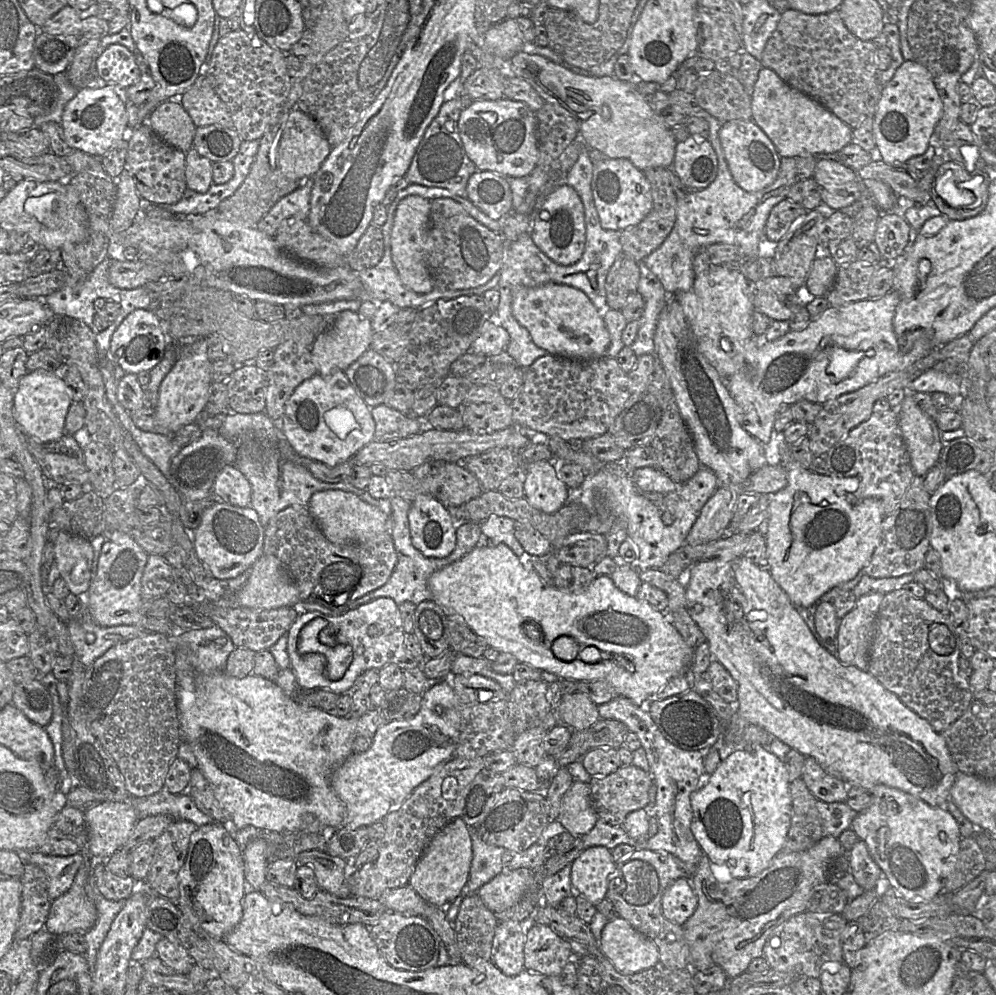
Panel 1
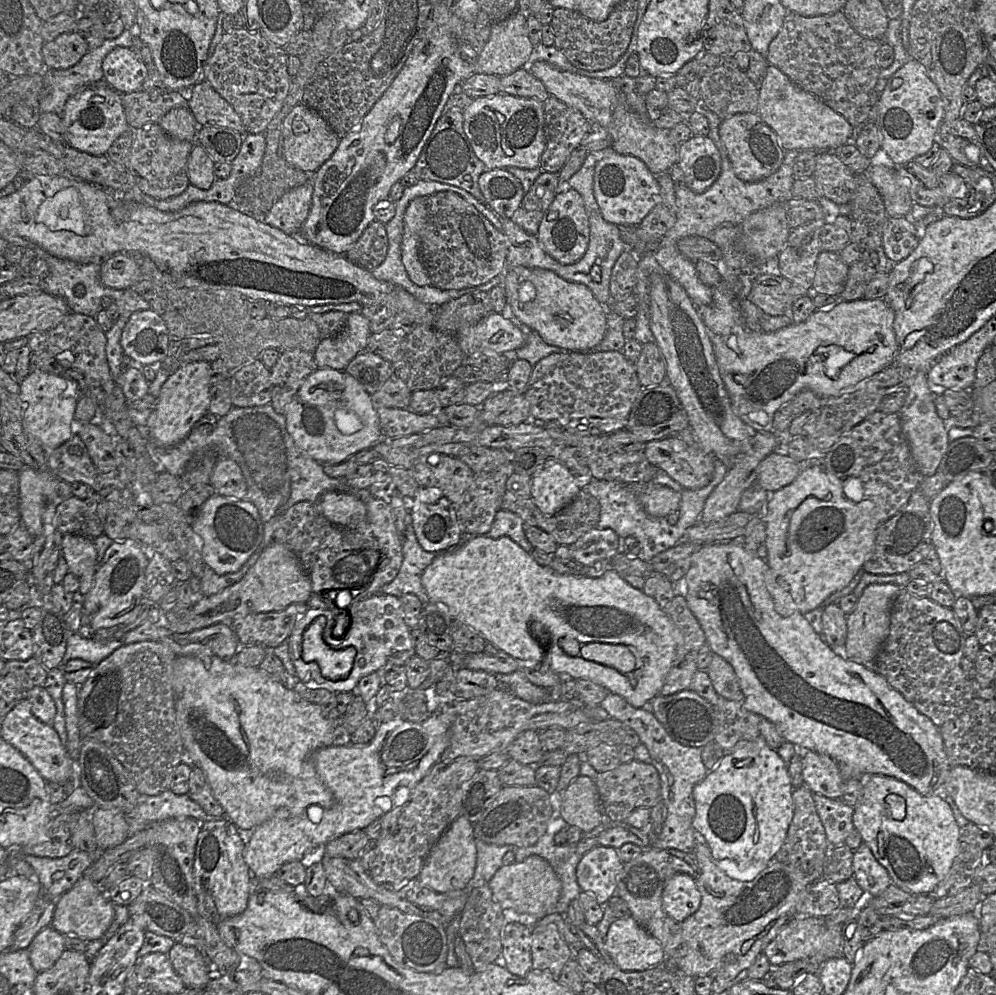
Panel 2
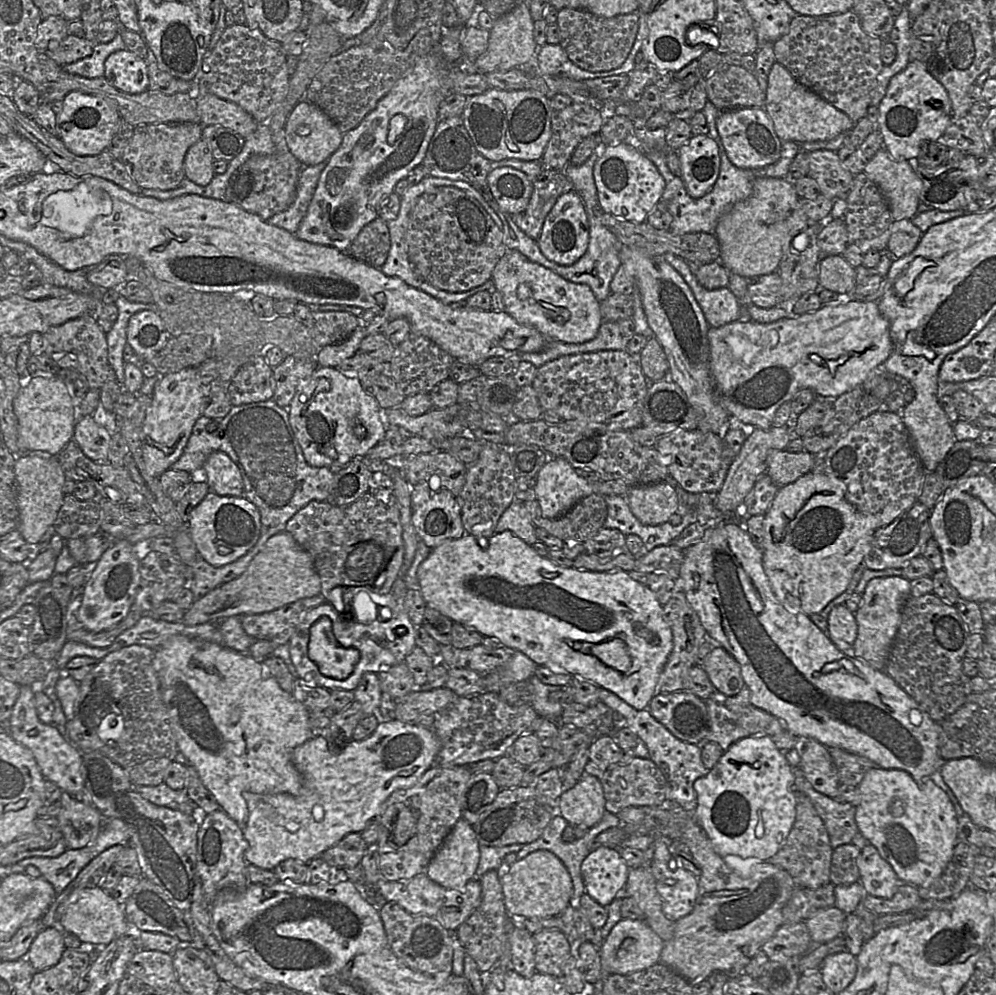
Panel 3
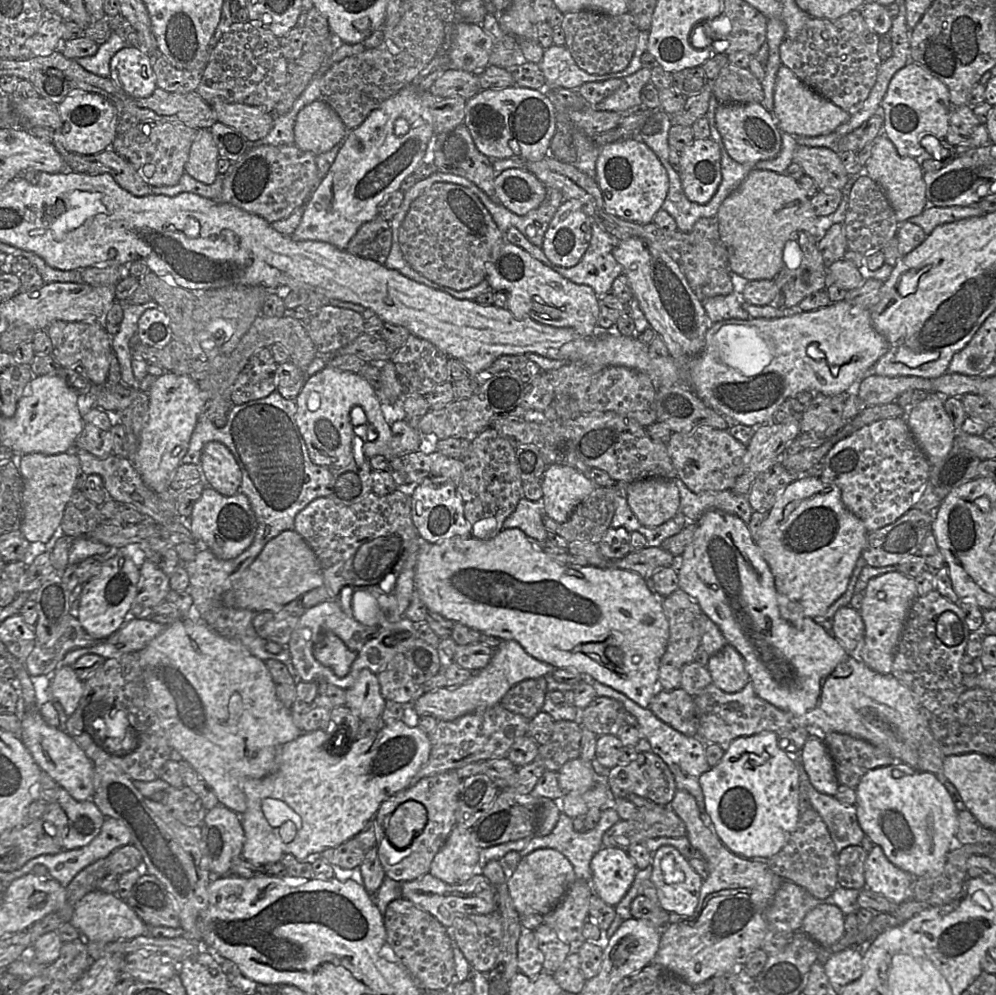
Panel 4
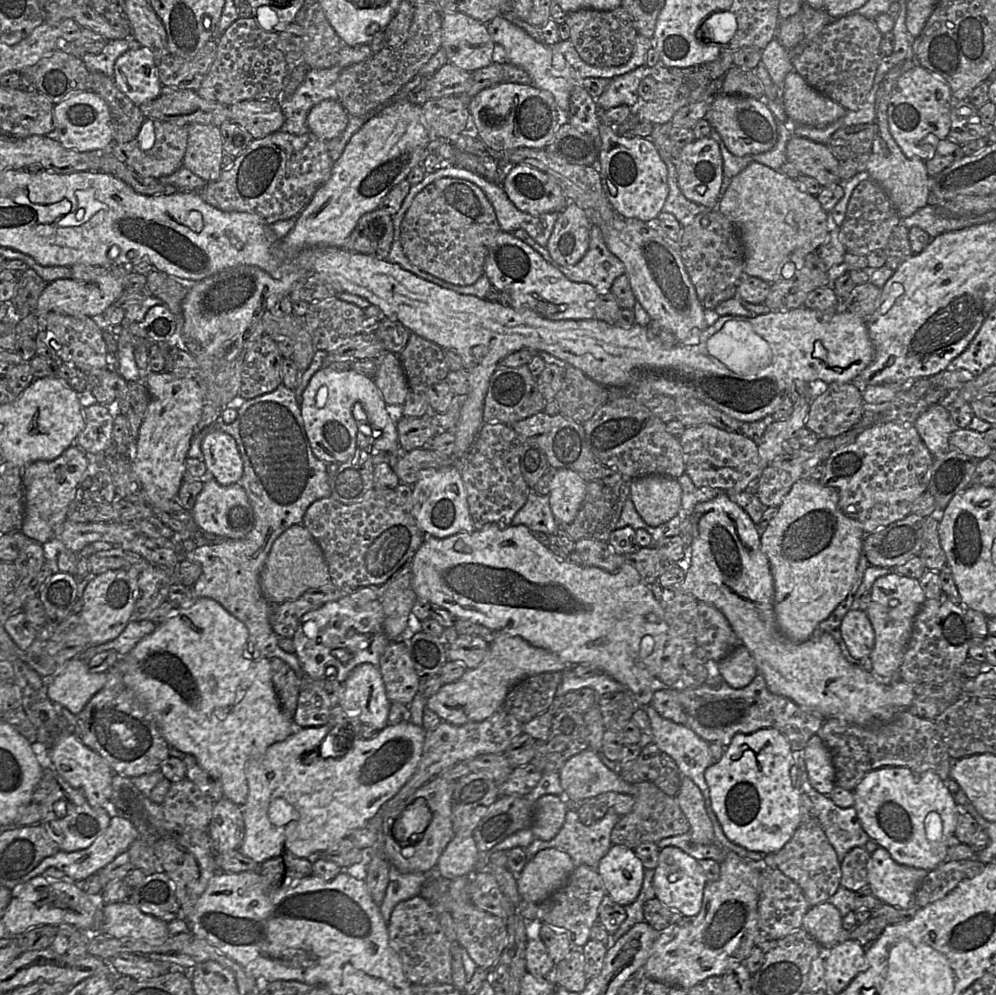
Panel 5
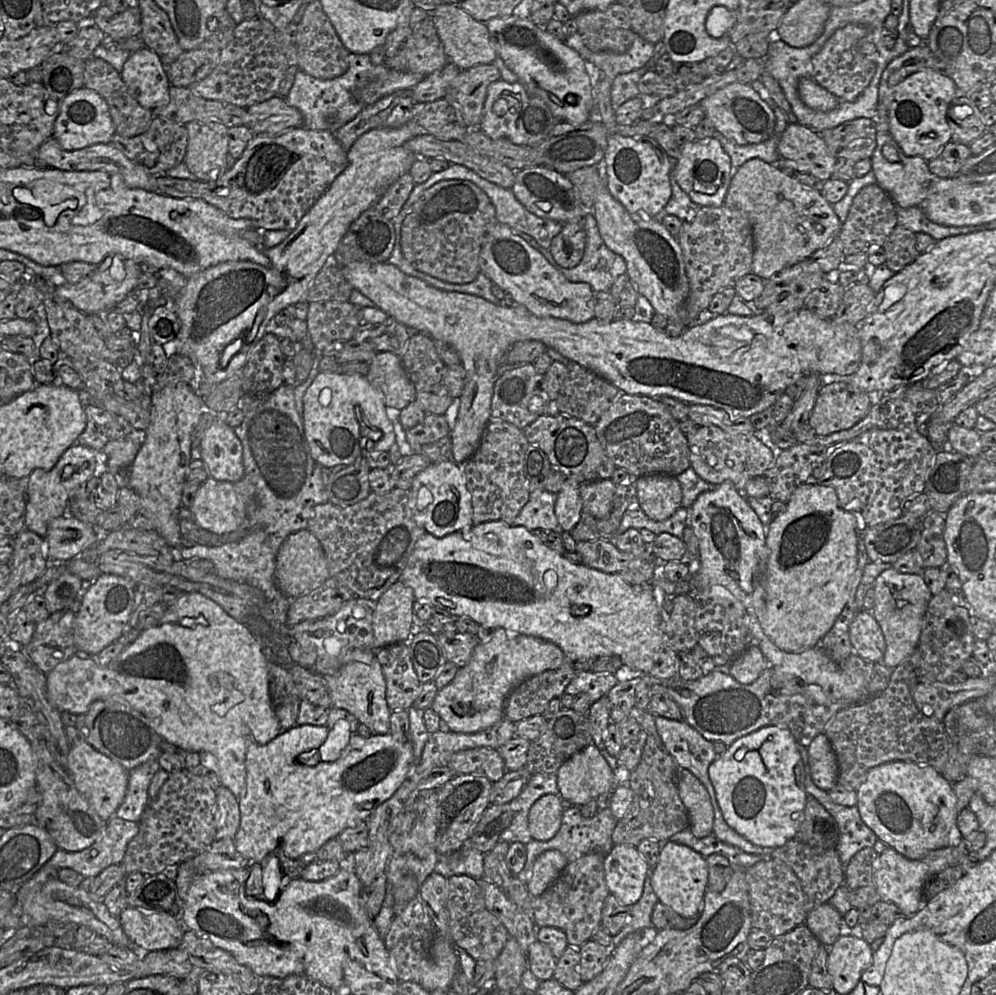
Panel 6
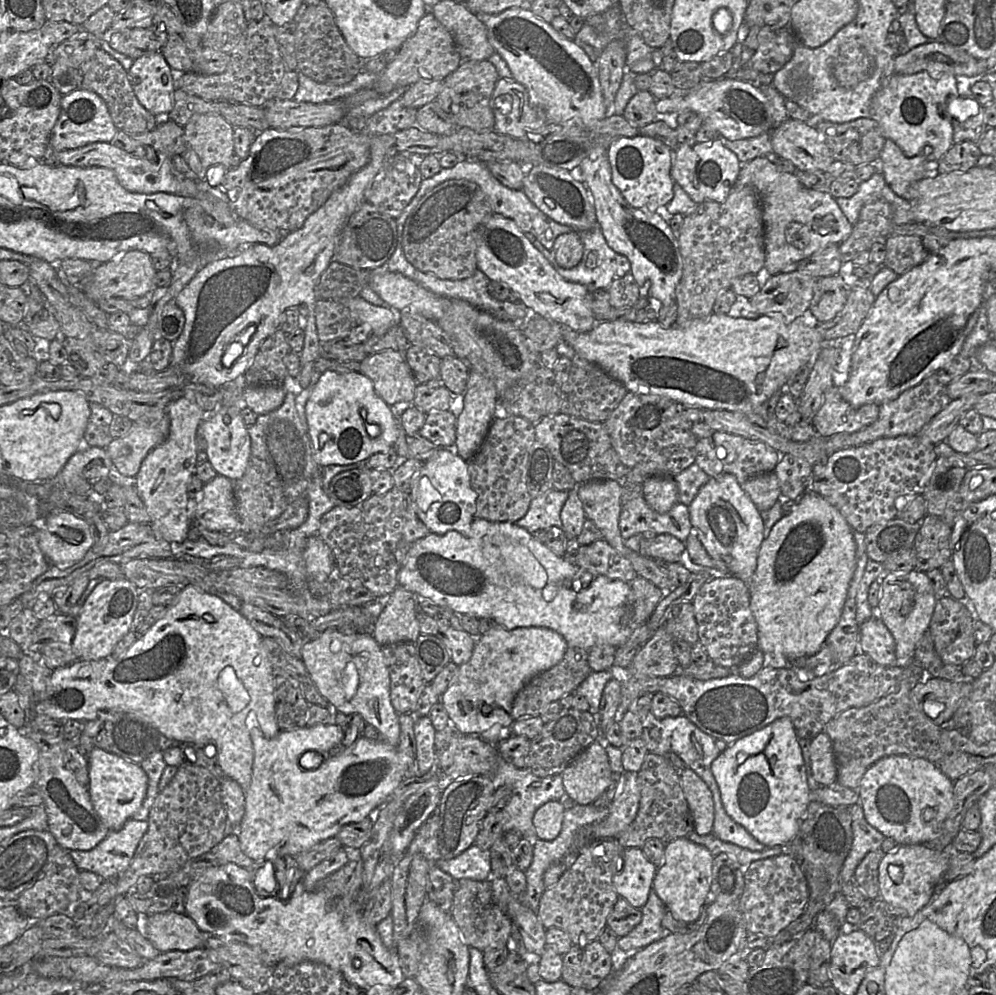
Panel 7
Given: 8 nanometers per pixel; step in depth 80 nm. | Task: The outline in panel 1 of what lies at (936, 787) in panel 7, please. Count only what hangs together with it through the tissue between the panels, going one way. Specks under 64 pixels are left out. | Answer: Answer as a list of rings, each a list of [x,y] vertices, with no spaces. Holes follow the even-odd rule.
[[[878,784],[872,788],[871,804],[857,813],[851,824],[863,840],[889,886],[912,902],[929,901],[938,895],[953,873],[961,834],[950,812],[897,788]]]

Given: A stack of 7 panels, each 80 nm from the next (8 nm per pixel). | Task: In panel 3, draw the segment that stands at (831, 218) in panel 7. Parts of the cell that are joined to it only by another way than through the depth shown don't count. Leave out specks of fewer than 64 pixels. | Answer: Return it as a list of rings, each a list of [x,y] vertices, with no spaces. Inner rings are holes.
[[[762,177],[757,178],[752,187],[751,195],[737,202],[718,221],[716,237],[720,245],[720,261],[725,268],[745,278],[754,278],[775,272],[790,244],[800,231],[806,230],[809,221],[800,205],[793,182],[790,179]]]

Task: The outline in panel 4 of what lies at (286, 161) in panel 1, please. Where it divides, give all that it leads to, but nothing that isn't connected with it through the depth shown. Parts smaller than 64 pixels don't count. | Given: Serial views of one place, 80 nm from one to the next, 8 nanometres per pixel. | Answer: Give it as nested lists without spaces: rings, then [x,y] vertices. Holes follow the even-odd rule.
[[[319,99],[304,106],[297,114],[293,144],[317,156],[344,141],[347,133],[339,115]]]

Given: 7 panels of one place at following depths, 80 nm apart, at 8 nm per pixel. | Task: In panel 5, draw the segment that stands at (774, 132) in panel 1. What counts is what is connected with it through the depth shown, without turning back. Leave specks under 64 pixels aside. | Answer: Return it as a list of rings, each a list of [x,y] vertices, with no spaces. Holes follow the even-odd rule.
[[[797,72],[785,77],[782,103],[786,115],[800,124],[823,127],[845,115],[846,109],[811,87]]]

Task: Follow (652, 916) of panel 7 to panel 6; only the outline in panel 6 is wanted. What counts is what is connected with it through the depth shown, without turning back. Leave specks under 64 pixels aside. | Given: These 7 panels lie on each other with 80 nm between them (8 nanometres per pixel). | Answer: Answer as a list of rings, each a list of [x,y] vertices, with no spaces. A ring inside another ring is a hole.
[[[649,870],[644,881],[643,892],[640,899],[631,907],[629,922],[620,930],[618,934],[612,937],[612,945],[618,945],[626,936],[634,932],[649,932],[652,934],[651,915],[658,899],[651,886],[652,870]]]

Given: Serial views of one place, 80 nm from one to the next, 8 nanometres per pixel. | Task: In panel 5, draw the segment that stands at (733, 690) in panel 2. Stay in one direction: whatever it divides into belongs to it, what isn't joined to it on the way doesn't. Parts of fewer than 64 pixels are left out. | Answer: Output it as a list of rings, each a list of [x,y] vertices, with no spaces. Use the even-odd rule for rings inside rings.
[[[738,645],[718,663],[718,673],[730,687],[741,689],[754,680],[758,670],[749,650],[743,645]]]

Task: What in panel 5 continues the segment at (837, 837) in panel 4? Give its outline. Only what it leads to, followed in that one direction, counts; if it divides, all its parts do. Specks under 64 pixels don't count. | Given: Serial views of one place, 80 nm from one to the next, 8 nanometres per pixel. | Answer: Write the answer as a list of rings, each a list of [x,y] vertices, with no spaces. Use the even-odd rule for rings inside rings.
[[[802,750],[793,751],[793,757],[801,770],[802,791],[810,797],[819,824],[841,862],[851,849],[864,847],[870,837],[863,829],[854,806],[840,808],[829,795],[823,795],[811,786]]]

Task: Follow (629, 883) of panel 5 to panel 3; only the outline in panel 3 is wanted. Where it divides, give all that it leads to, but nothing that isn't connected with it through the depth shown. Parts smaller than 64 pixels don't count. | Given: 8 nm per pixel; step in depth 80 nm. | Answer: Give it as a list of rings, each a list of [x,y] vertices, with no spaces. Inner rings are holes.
[[[598,847],[581,864],[585,892],[607,907],[626,885],[629,867],[619,849]]]

